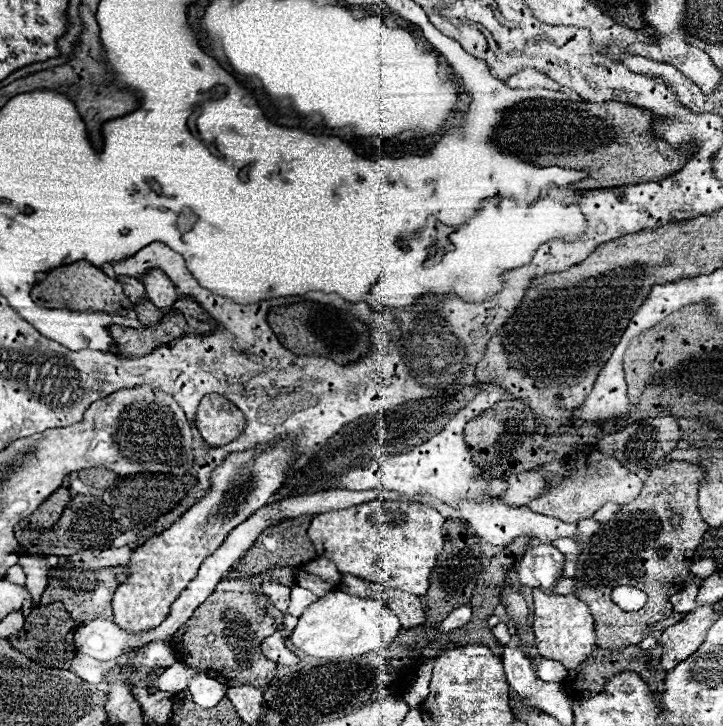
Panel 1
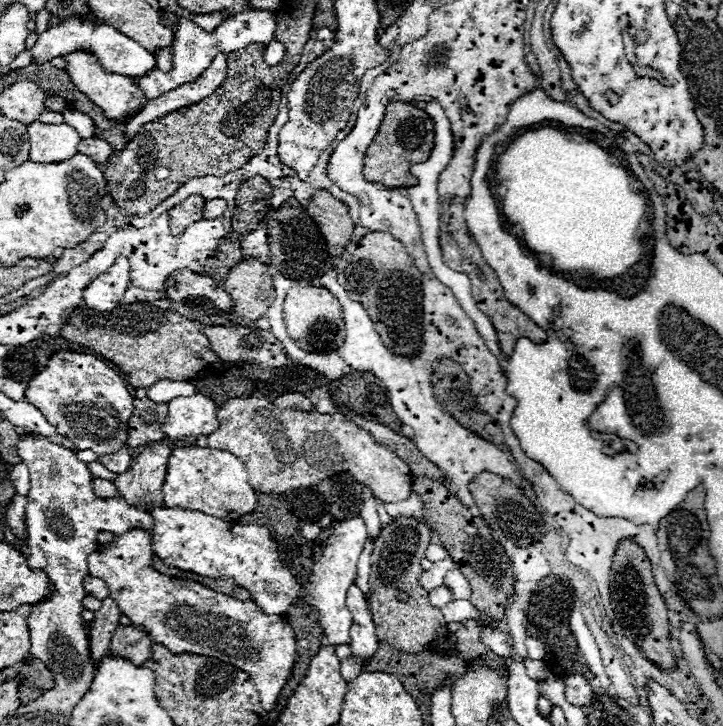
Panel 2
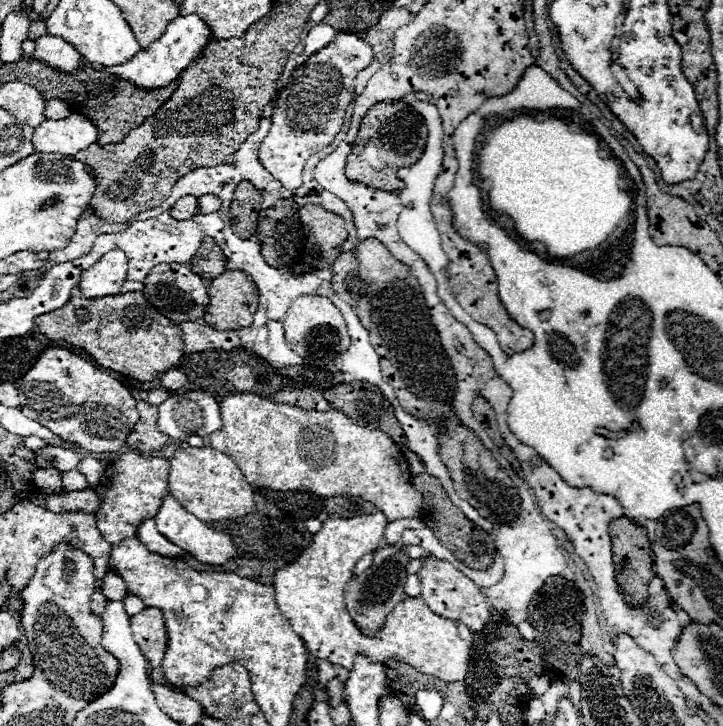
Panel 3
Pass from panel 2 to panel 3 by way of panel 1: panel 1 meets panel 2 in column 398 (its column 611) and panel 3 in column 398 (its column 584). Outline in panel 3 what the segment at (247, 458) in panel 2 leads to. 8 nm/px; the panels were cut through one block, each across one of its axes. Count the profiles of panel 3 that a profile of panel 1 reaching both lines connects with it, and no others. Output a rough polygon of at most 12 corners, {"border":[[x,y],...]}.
{"border":[[220,402],[250,486],[420,518],[400,448],[340,410]]}

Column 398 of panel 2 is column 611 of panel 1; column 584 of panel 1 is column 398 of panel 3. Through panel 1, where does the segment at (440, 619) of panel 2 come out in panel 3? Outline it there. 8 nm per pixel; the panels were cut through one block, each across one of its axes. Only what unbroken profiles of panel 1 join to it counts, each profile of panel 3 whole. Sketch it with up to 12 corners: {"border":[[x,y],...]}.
{"border":[[402,544],[382,546],[346,584],[354,624],[376,636],[406,598]]}

